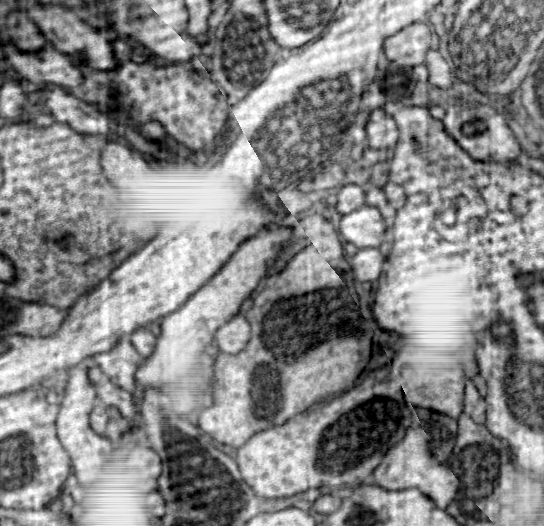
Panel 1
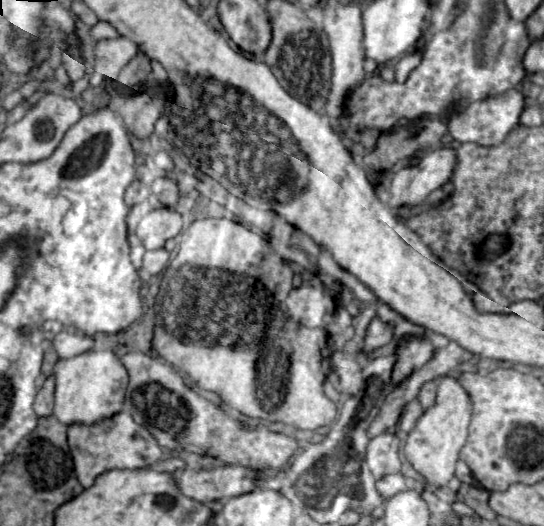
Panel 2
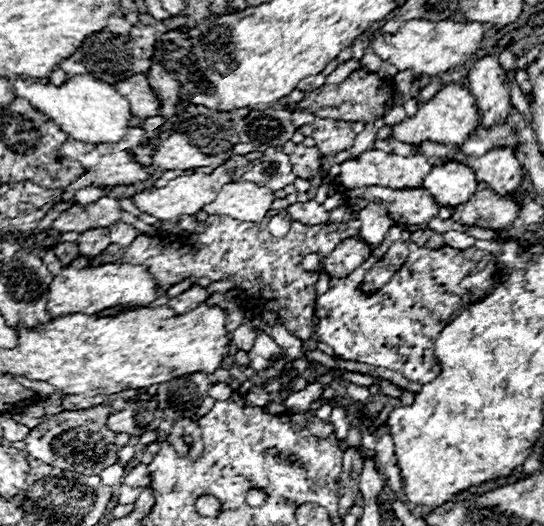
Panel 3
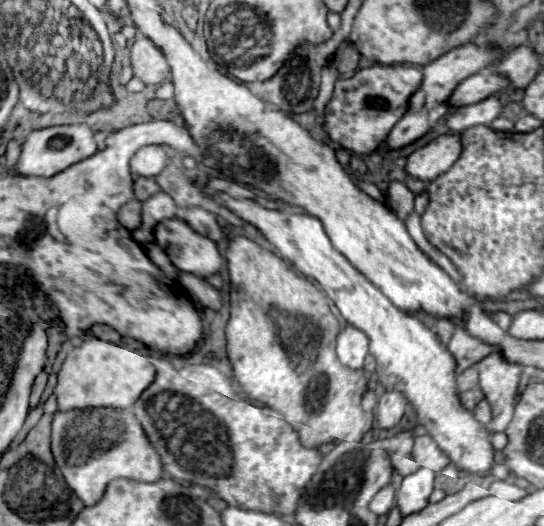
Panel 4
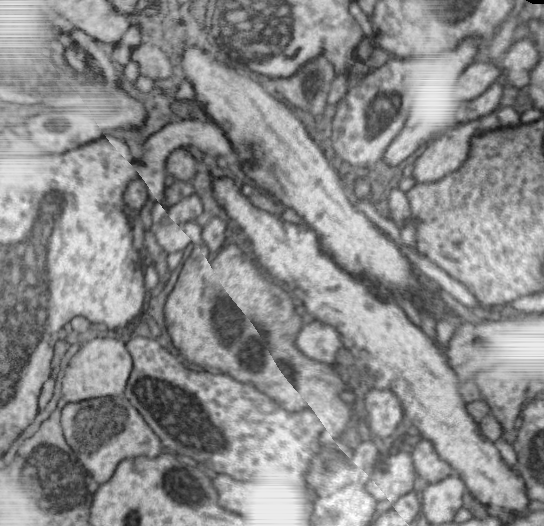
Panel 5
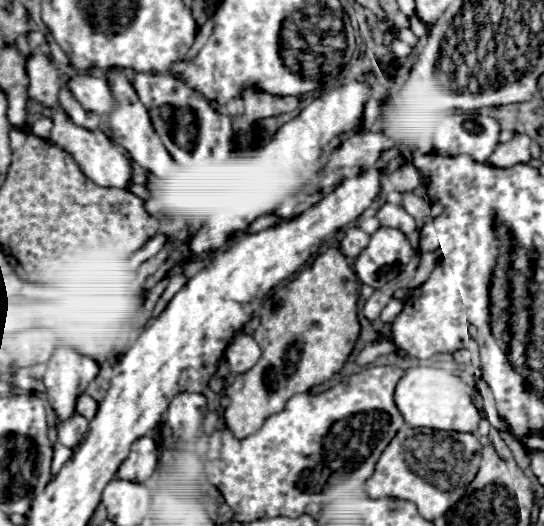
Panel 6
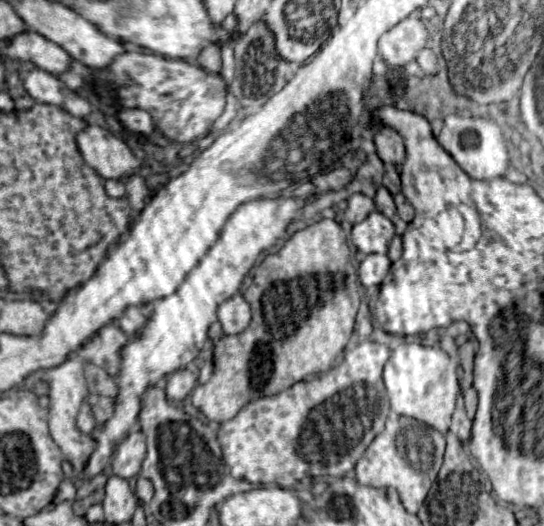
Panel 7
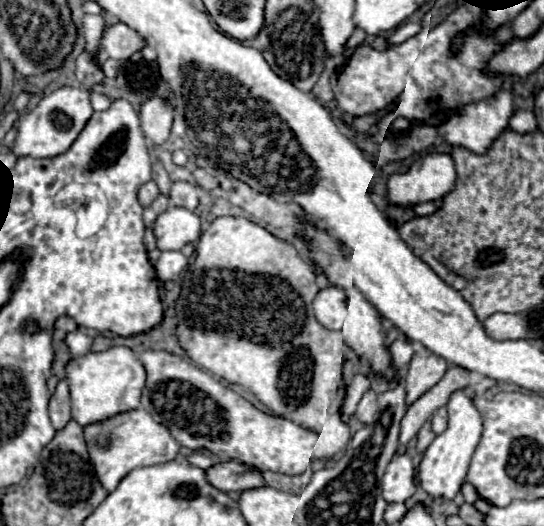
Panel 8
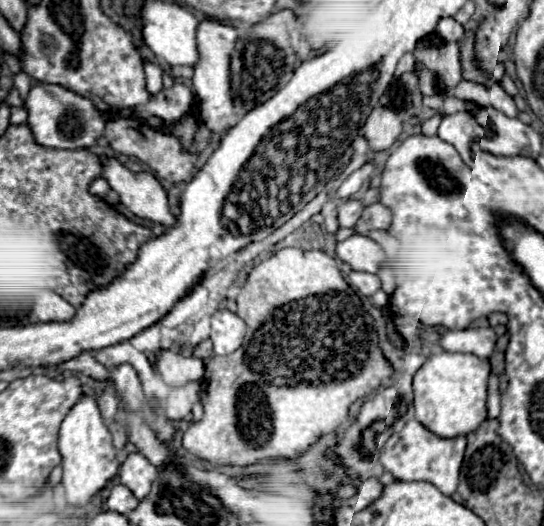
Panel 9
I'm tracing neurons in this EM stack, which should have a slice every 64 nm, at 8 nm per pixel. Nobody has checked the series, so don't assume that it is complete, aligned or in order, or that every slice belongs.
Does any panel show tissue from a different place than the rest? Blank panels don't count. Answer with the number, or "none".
3

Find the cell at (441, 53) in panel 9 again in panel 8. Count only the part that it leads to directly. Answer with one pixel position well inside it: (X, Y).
(93, 25)

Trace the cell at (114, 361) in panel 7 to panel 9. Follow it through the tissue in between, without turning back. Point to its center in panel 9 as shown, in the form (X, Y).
(128, 388)

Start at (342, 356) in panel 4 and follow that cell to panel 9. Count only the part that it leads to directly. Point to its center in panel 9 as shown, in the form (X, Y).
(227, 331)

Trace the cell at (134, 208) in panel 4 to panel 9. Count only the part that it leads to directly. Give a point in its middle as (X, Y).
(379, 214)

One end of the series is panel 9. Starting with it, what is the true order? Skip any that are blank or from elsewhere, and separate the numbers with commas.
9, 2, 8, 1, 7, 4, 5, 6

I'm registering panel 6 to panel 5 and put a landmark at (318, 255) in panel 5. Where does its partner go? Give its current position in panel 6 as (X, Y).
(242, 260)

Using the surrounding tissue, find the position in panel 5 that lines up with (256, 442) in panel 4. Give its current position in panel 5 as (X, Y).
(235, 413)

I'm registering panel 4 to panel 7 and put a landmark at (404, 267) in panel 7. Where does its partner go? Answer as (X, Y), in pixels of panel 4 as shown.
(159, 278)

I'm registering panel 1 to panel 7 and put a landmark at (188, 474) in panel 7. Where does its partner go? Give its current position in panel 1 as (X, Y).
(206, 496)

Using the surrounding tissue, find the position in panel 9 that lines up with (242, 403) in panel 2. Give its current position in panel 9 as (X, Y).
(288, 436)

